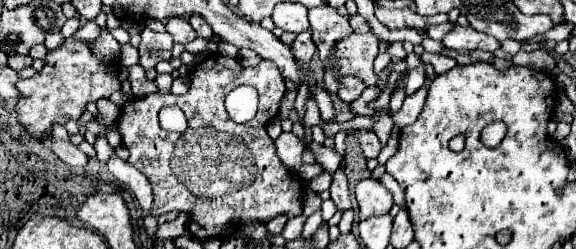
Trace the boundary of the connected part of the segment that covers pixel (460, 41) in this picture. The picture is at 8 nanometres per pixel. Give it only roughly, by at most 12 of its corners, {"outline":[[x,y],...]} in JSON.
{"outline":[[469,27],[445,35],[449,49],[483,49],[493,53],[499,41]]}

